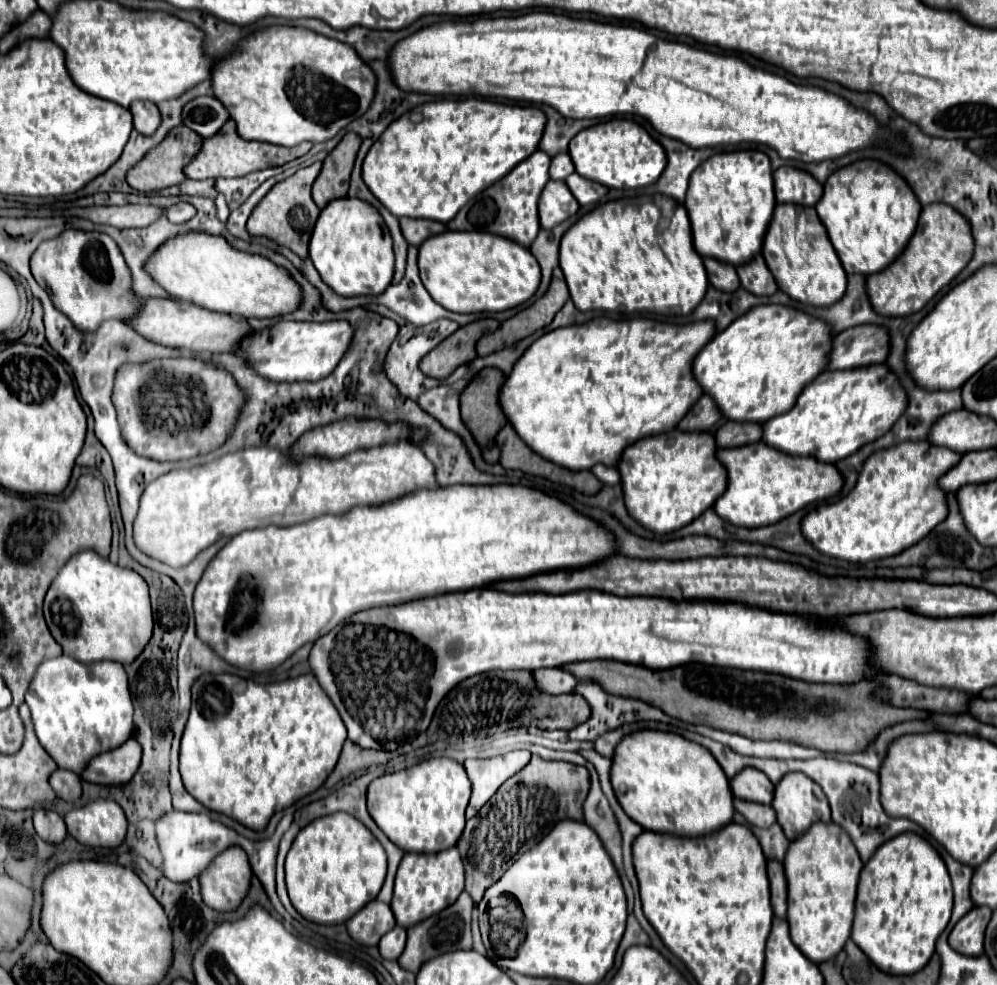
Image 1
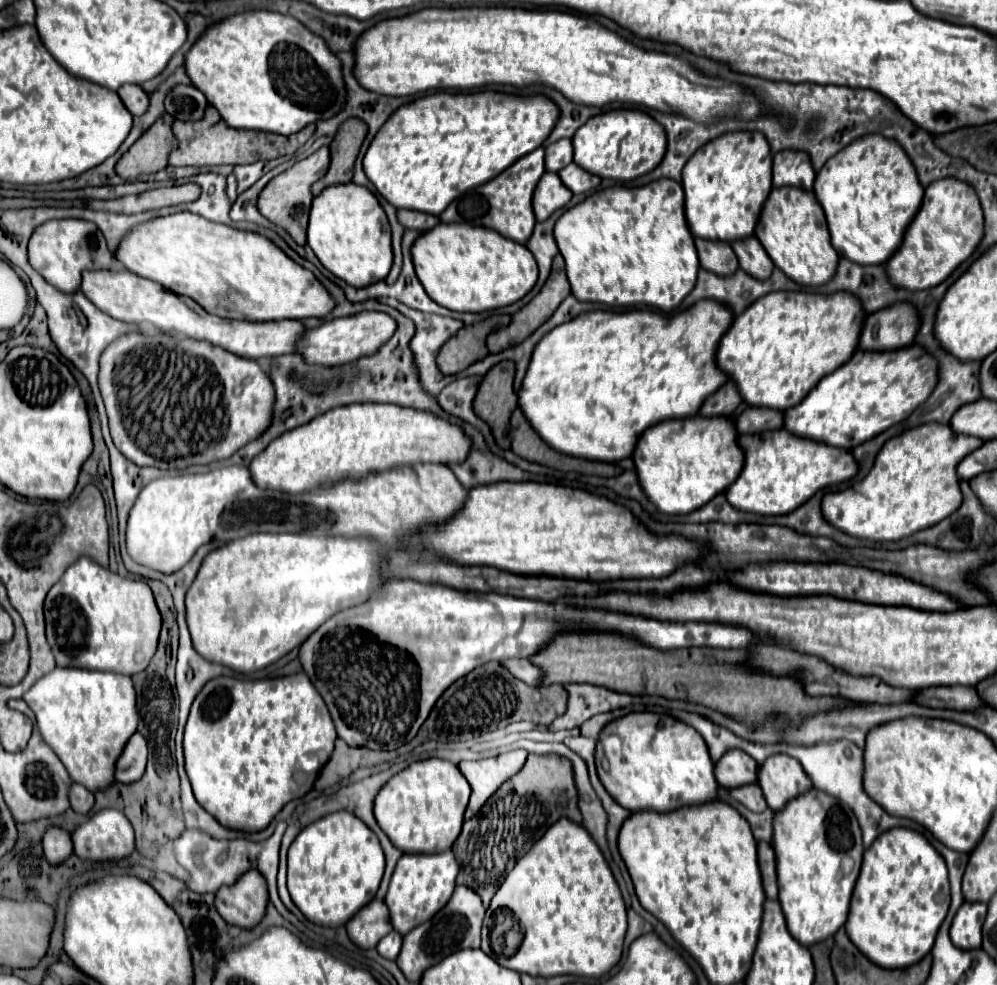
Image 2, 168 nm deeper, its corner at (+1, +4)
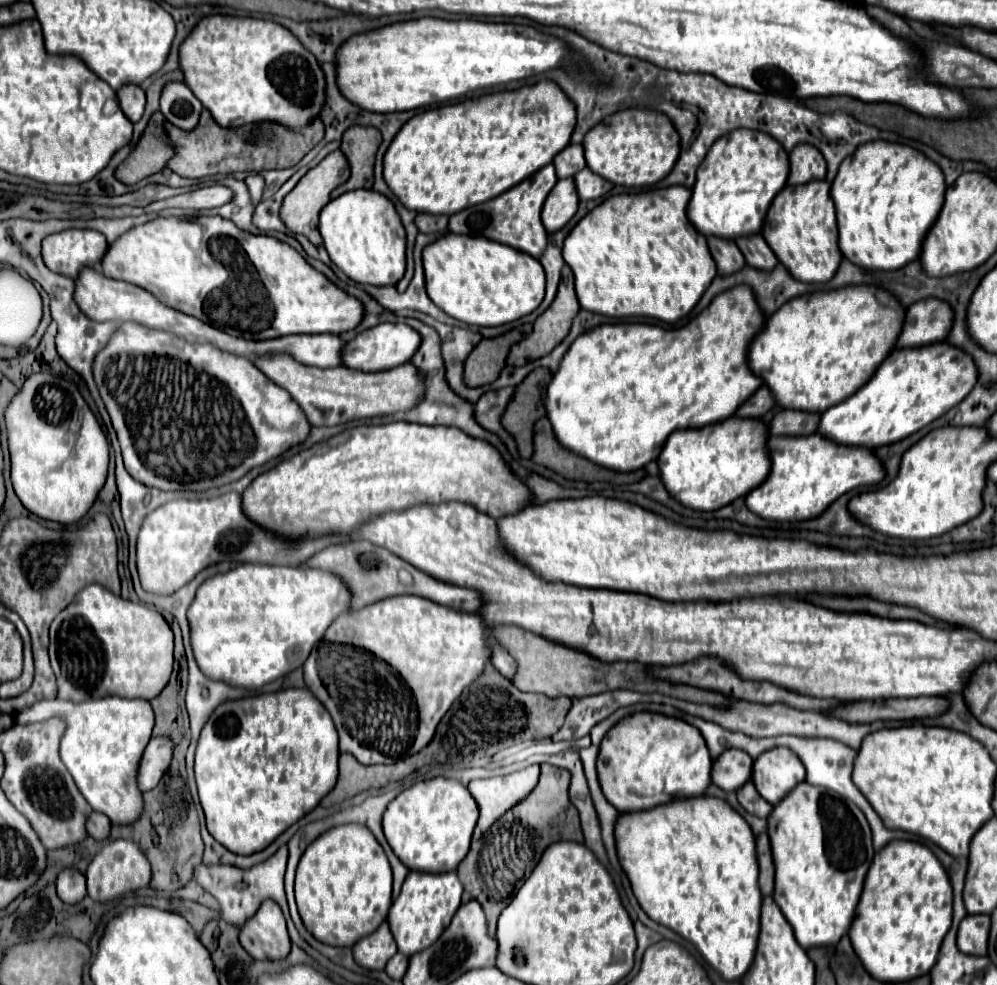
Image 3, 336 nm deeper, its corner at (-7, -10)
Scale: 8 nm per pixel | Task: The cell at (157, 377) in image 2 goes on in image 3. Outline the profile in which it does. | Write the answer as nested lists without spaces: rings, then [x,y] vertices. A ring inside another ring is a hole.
[[[122,323],[112,337],[108,339],[108,345],[96,353],[94,357],[94,381],[98,385],[100,397],[106,405],[106,411],[112,419],[112,427],[118,435],[120,447],[122,447],[122,457],[124,457],[124,465],[128,467],[128,473],[134,479],[140,479],[140,483],[148,485],[148,487],[156,487],[162,491],[206,491],[212,487],[220,487],[220,485],[228,485],[232,481],[238,481],[240,477],[244,477],[250,469],[260,467],[264,463],[268,463],[270,459],[280,457],[284,451],[288,451],[290,447],[304,443],[312,425],[308,423],[302,407],[292,399],[292,395],[278,387],[274,381],[270,381],[260,369],[254,367],[254,363],[248,357],[240,357],[240,355],[232,355],[226,351],[220,351],[218,347],[214,347],[212,343],[188,343],[176,335],[164,333],[164,331],[156,331],[156,329],[148,329],[140,323]]]

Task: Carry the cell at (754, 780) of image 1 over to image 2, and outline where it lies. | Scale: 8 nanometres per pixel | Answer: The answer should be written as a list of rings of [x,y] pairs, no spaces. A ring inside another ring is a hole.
[[[732,749],[724,755],[724,761],[716,763],[716,781],[726,789],[754,785],[758,783],[758,765],[740,749]]]

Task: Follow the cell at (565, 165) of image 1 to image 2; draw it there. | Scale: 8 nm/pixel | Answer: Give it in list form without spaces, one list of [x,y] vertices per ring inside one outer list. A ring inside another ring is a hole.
[[[570,139],[556,141],[556,145],[546,147],[546,171],[558,173],[572,163],[572,143]]]

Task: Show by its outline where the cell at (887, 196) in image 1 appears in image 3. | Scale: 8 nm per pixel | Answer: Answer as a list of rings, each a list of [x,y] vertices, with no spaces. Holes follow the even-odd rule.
[[[868,141],[860,145],[852,157],[846,157],[832,183],[832,199],[836,205],[838,229],[840,229],[840,251],[846,259],[864,269],[892,271],[916,261],[922,253],[922,243],[938,213],[944,205],[946,181],[942,169],[928,159],[922,151],[910,145],[890,141]]]

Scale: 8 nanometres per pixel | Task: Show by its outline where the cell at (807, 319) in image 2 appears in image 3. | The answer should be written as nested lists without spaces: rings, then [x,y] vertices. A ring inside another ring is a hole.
[[[846,285],[784,303],[750,345],[750,369],[772,387],[784,409],[822,413],[858,391],[894,351],[906,307],[876,285]]]

